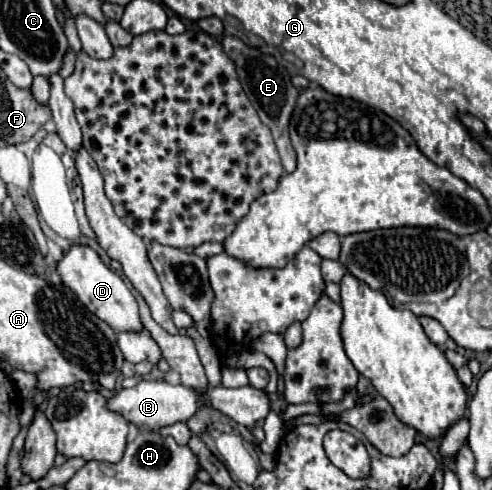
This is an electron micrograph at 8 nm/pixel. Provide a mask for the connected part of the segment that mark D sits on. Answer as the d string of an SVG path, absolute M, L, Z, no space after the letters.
M72 245L70 251L64 253L64 259L58 263L58 273L64 281L64 285L68 285L78 295L78 299L94 315L98 315L102 321L106 321L114 331L136 333L136 331L144 329L144 325L140 323L138 303L136 303L132 291L126 287L126 283L120 279L120 275L114 273L112 269L108 269L102 263L102 259L98 257L98 253L92 251L90 247Z

